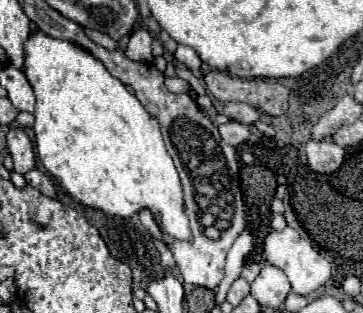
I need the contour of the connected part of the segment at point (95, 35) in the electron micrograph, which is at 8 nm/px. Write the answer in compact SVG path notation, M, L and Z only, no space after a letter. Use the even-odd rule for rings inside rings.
M86 28L85 33L93 42L101 45L109 51L116 50L118 47L117 41L113 40L110 36L100 32L99 30Z

